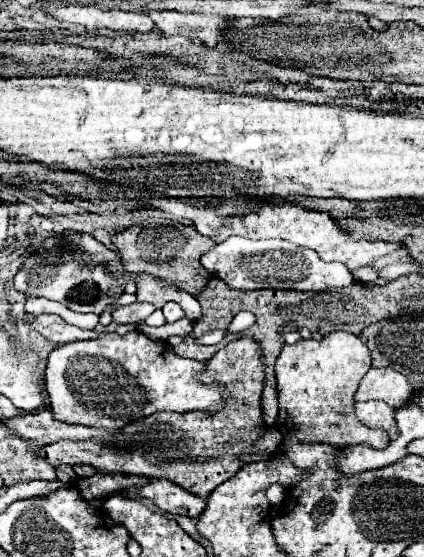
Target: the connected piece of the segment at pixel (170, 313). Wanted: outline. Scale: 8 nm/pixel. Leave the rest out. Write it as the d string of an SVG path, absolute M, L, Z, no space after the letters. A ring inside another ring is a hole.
M174 302L166 303L162 311L166 322L169 324L171 324L171 322L177 322L177 320L181 320L181 318L185 316L185 312L183 312L182 308Z

